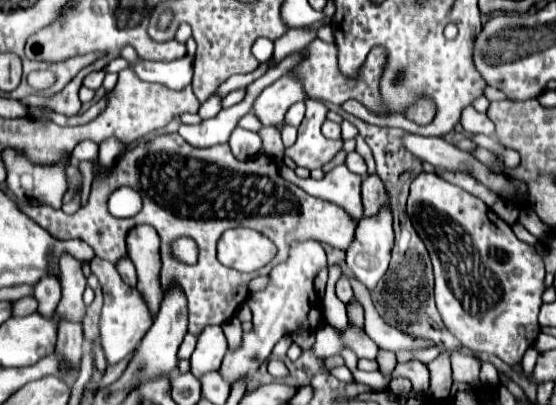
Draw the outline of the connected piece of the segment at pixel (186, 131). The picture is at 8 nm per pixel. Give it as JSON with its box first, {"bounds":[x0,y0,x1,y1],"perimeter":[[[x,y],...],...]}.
{"bounds":[179,56,299,148],"perimeter":[[[287,56],[279,66],[267,70],[259,80],[255,80],[253,84],[247,86],[247,92],[245,92],[245,98],[227,108],[227,110],[221,110],[215,118],[209,118],[209,120],[203,120],[201,124],[197,126],[185,126],[181,124],[179,128],[179,134],[191,144],[191,146],[197,146],[197,148],[209,148],[209,146],[217,146],[217,144],[225,144],[229,142],[229,136],[231,132],[235,130],[237,126],[237,120],[241,116],[245,116],[247,112],[251,112],[251,106],[257,98],[257,94],[261,94],[261,90],[269,84],[273,84],[275,80],[279,80],[283,74],[287,74],[291,70],[291,66],[295,66],[299,60],[299,56]]]}

